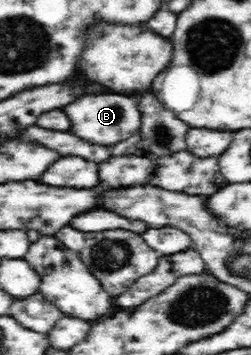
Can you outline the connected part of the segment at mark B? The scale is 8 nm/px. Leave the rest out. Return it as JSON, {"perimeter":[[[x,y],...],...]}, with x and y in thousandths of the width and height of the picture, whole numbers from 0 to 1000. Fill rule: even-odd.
{"perimeter":[[[390,265],[390,270],[319,270],[287,293],[247,304],[279,338],[295,338],[295,361],[279,361],[287,377],[311,389],[398,406],[398,411],[446,411],[462,400],[486,400],[534,377],[550,377],[562,358],[558,310],[546,282],[486,270],[486,265]]]}

